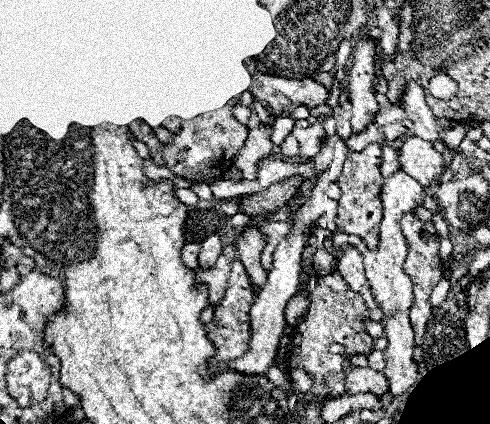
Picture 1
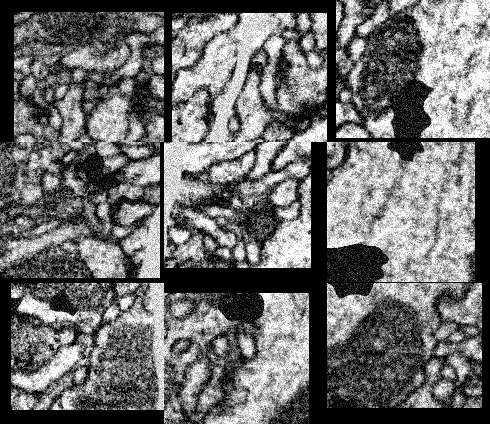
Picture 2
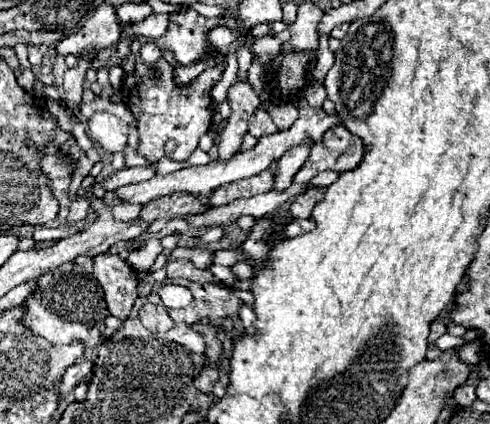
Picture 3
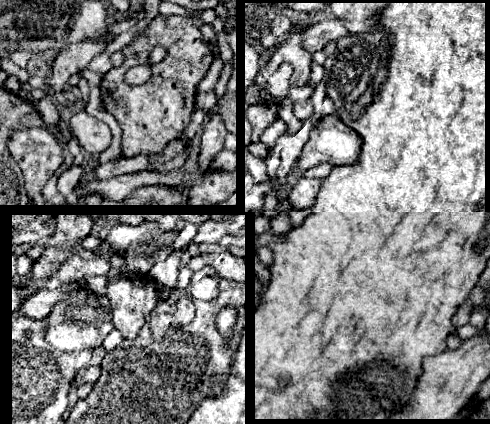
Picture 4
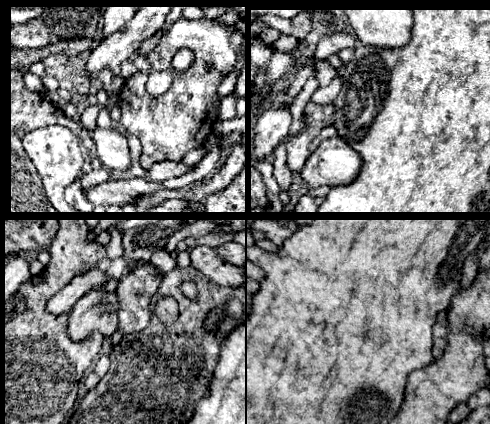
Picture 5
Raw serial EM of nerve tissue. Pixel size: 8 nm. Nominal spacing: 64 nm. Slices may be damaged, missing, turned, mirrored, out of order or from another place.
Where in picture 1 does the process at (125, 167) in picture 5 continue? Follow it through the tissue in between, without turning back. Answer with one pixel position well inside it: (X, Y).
(417, 158)

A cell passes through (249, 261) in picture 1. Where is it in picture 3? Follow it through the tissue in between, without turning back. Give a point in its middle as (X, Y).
(292, 162)

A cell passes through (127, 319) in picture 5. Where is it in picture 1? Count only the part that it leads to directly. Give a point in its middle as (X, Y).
(276, 94)

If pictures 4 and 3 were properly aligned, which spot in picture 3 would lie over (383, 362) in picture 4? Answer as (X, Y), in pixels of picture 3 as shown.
(366, 376)

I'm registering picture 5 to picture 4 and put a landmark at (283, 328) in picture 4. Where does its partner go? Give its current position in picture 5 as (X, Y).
(273, 344)

